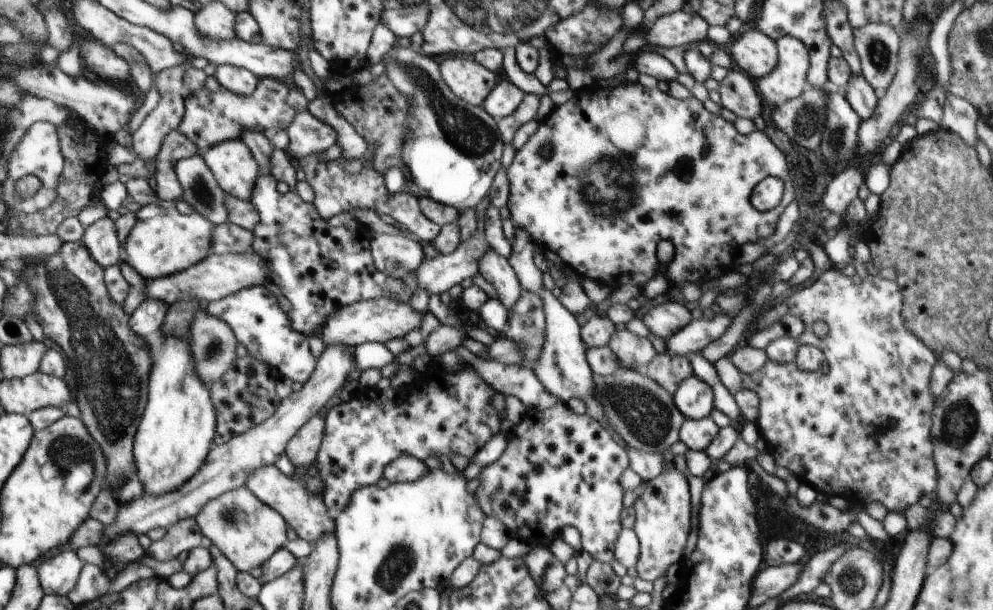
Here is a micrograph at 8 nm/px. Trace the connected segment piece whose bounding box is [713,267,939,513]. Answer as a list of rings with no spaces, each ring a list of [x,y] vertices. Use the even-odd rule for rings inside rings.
[[[838,268],[824,272],[814,284],[794,292],[792,296],[780,302],[774,302],[771,305],[765,305],[763,318],[758,320],[758,329],[766,329],[780,321],[787,313],[796,315],[804,324],[804,331],[798,338],[797,343],[800,345],[811,345],[818,348],[830,365],[830,370],[824,374],[819,369],[818,371],[802,371],[796,367],[794,362],[790,363],[775,363],[772,360],[767,360],[765,366],[760,370],[750,375],[743,375],[735,372],[729,363],[716,362],[713,366],[718,372],[720,381],[724,387],[732,394],[737,394],[741,389],[747,389],[754,392],[759,399],[759,414],[754,422],[759,431],[759,435],[767,441],[767,451],[774,458],[775,464],[787,468],[801,482],[807,482],[815,490],[825,490],[829,495],[843,497],[844,499],[855,501],[856,503],[866,506],[868,503],[880,502],[889,512],[904,513],[908,507],[919,503],[922,496],[932,496],[936,491],[938,483],[938,472],[934,463],[934,446],[931,438],[932,410],[934,409],[936,396],[932,395],[931,373],[932,368],[938,361],[939,356],[924,345],[922,340],[919,340],[912,332],[909,332],[904,325],[903,317],[901,316],[903,308],[903,294],[899,285],[894,280],[886,280],[880,275],[878,276],[843,276]],[[817,321],[822,321],[828,326],[828,334],[824,338],[818,338],[813,332],[813,324]]]

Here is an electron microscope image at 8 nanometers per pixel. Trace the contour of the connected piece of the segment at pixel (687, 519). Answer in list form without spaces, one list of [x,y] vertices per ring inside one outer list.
[[[678,468],[664,470],[656,479],[643,484],[634,502],[636,523],[633,530],[639,539],[638,577],[654,582],[664,576],[669,567],[680,563],[691,531],[691,495],[689,482]]]

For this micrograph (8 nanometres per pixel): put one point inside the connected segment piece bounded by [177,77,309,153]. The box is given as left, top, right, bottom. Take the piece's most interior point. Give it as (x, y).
(210, 117)

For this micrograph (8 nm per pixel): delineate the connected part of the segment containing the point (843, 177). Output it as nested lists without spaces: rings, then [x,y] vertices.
[[[853,166],[834,174],[824,192],[823,207],[840,216],[846,213],[848,206],[857,198],[858,190],[864,182],[862,172]]]

